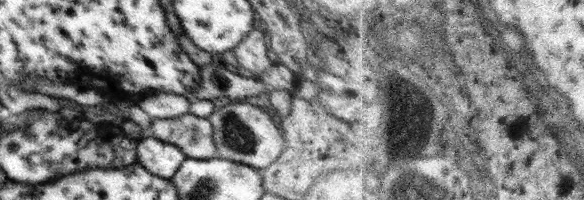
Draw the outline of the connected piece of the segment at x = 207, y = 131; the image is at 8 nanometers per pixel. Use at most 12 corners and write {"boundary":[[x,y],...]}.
{"boundary":[[187,114],[152,119],[153,137],[189,158],[217,156],[208,118]]}

